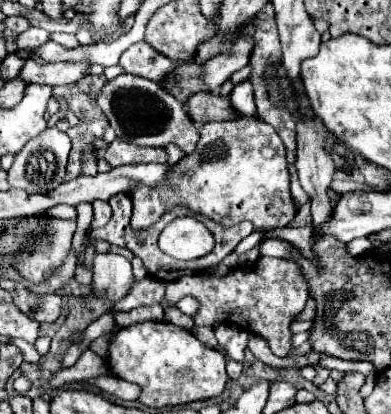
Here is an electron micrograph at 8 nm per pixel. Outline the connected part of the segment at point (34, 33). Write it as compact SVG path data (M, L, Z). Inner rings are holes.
M30 27L28 31L24 31L24 33L18 37L16 45L18 45L20 51L30 51L30 49L42 47L42 45L48 43L48 41L50 41L50 33L48 33L48 31L40 29L40 27Z

